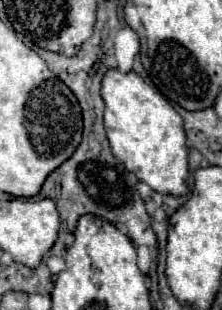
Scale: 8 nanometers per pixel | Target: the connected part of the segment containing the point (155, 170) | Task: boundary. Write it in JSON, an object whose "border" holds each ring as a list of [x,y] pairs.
{"border":[[[109,70],[103,78],[101,94],[105,100],[105,128],[113,154],[123,162],[123,166],[133,172],[141,182],[149,184],[155,192],[185,196],[189,186],[189,148],[183,130],[183,118],[171,102],[157,88],[135,72],[123,74],[119,70]]]}

